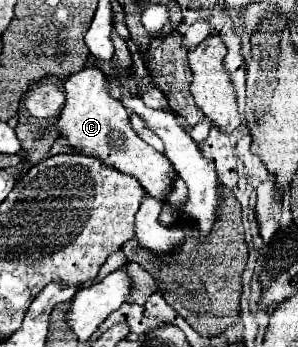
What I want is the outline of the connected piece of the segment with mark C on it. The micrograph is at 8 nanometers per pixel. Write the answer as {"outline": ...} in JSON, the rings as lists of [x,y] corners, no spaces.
{"outline":[[[83,68],[77,74],[71,74],[65,86],[65,106],[55,120],[53,128],[59,132],[59,138],[65,138],[67,144],[77,154],[87,154],[99,158],[105,166],[117,168],[123,174],[135,176],[149,196],[159,200],[167,200],[171,190],[171,166],[169,160],[145,144],[131,128],[129,114],[119,100],[115,100],[109,92],[109,82],[99,68]]]}

